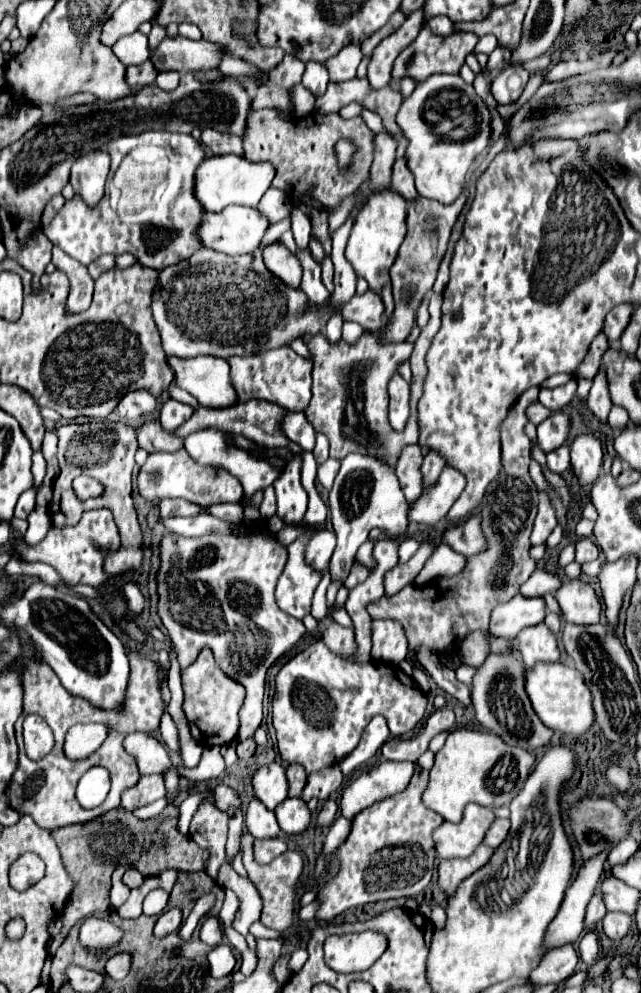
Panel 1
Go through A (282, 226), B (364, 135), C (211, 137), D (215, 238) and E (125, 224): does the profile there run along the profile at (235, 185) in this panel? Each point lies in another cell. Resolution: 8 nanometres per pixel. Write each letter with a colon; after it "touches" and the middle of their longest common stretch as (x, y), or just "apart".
A: apart
B: touches (264, 161)
C: touches (226, 154)
D: touches (232, 206)
E: touches (194, 186)

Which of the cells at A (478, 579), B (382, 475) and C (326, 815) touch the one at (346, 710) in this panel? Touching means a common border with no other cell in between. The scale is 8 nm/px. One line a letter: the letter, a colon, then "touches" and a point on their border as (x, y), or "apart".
A: touches (368, 603)
B: touches (392, 535)
C: apart

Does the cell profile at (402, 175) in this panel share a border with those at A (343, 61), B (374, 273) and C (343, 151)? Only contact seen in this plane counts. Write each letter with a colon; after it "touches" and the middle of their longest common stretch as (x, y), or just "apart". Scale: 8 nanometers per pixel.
A: apart
B: touches (400, 194)
C: apart

